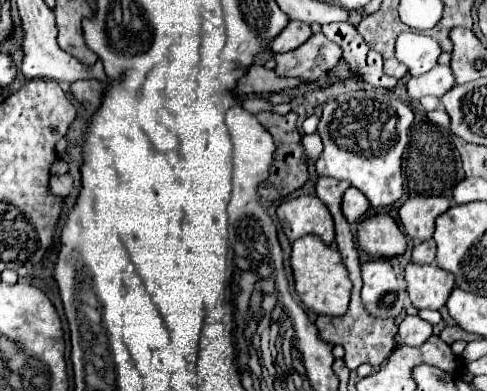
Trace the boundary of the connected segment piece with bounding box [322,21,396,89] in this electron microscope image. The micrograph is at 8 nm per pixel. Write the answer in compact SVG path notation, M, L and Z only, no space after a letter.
M350 21L326 23L322 25L322 33L342 47L342 57L350 63L352 69L360 73L364 81L368 81L372 87L394 89L396 79L382 73L382 55L366 45L362 35Z

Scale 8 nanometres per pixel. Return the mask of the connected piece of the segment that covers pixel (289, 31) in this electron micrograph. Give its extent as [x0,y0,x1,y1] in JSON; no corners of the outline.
[270,19,312,53]

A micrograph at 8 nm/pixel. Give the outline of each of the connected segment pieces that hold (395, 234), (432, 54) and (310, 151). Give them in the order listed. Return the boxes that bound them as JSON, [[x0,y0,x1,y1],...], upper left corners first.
[[356,213,406,257],[396,31,442,75],[302,133,322,163]]

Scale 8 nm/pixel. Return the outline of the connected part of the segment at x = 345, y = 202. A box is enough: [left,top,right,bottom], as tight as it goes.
[342,187,370,223]

